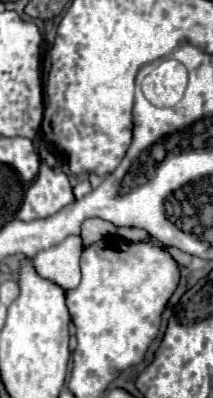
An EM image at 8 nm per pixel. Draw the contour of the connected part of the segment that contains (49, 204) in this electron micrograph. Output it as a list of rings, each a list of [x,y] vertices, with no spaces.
[[[45,143],[38,146],[39,172],[35,182],[25,192],[23,204],[17,212],[17,218],[23,220],[23,222],[49,218],[49,216],[53,216],[55,212],[59,212],[61,208],[69,206],[75,200],[67,174],[53,172],[46,164],[45,157],[50,151]]]

